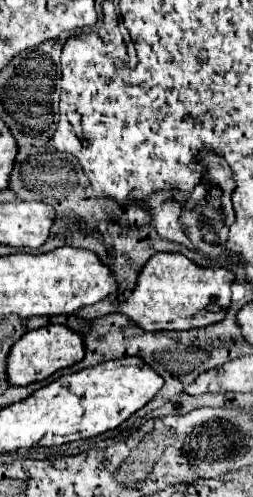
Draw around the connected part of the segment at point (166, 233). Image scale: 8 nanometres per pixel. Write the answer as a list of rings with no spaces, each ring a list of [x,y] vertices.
[[[166,200],[162,206],[156,208],[156,214],[152,214],[152,224],[162,238],[168,238],[176,244],[188,246],[186,234],[180,232],[178,218],[180,218],[180,206],[174,200]]]

